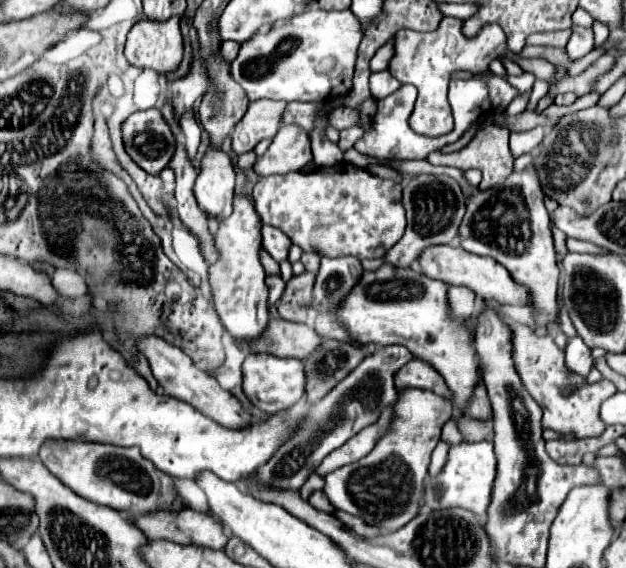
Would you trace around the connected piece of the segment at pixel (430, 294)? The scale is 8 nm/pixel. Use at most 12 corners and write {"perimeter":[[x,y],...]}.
{"perimeter":[[381,265],[335,309],[355,341],[433,363],[463,407],[471,333],[445,283]]}

